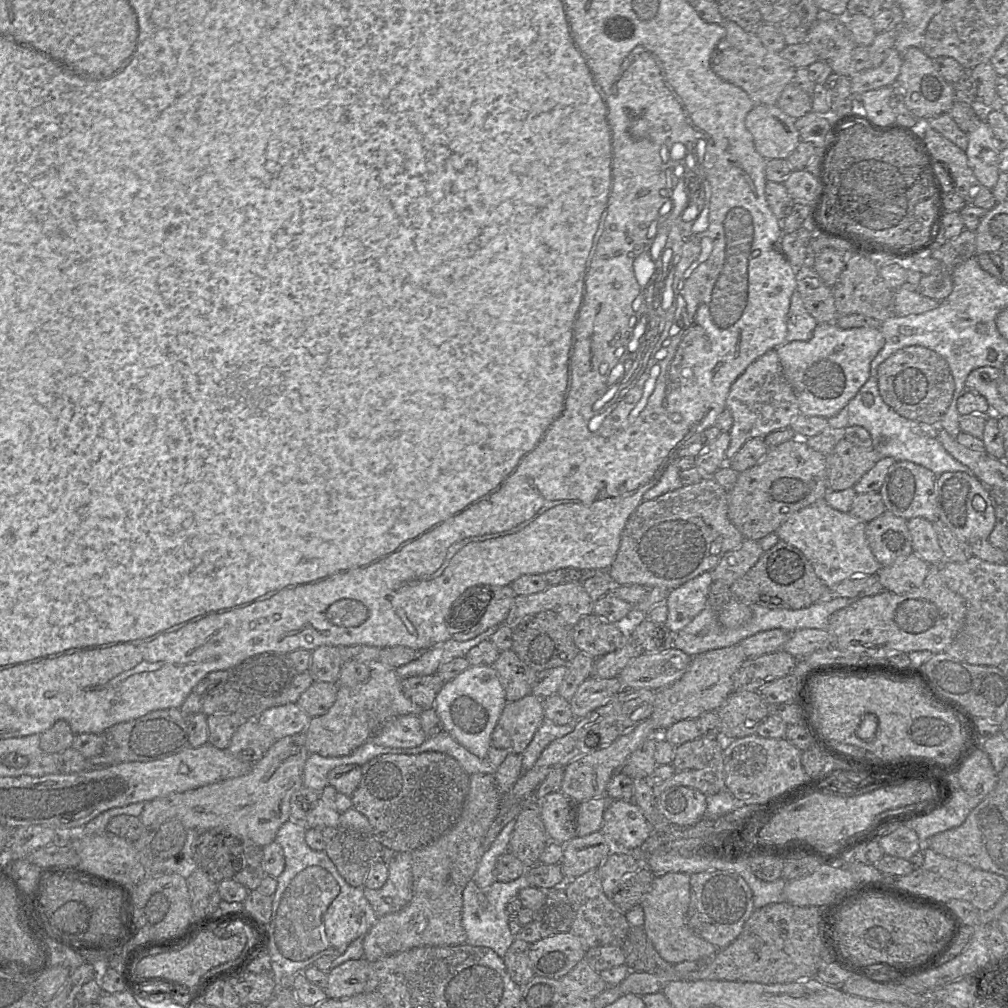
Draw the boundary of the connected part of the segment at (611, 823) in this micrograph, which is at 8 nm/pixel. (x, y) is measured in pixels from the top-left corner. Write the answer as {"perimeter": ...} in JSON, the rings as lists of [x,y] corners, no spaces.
{"perimeter":[[[613,800],[604,813],[600,831],[614,848],[639,849],[653,828],[634,802]]]}

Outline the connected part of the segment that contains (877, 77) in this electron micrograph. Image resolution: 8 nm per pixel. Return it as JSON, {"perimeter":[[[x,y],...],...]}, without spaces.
{"perimeter":[[[893,47],[879,66],[854,73],[851,76],[851,92],[856,100],[856,106],[859,106],[859,98],[865,92],[893,86],[899,75],[900,67],[900,54]]]}

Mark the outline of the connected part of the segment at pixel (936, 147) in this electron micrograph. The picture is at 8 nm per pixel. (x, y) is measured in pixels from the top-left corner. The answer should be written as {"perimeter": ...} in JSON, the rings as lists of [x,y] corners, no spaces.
{"perimeter":[[[920,127],[925,142],[935,161],[944,164],[949,171],[956,191],[967,205],[992,209],[997,201],[992,189],[984,186],[968,164],[964,150],[931,127]]]}

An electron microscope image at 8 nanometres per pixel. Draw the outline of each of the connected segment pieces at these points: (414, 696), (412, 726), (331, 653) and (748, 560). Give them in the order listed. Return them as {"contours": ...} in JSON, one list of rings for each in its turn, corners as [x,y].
{"contours":[[[[438,674],[413,676],[402,679],[402,690],[405,696],[423,711],[434,709],[436,696],[444,683]]],[[[403,715],[388,721],[370,740],[392,748],[414,748],[420,746],[427,736],[417,715]]],[[[322,645],[311,652],[309,672],[314,682],[329,682],[338,684],[342,667],[340,648]]],[[[744,539],[738,548],[727,552],[712,570],[713,581],[724,581],[726,585],[732,585],[757,563],[763,553],[758,541]]]]}

